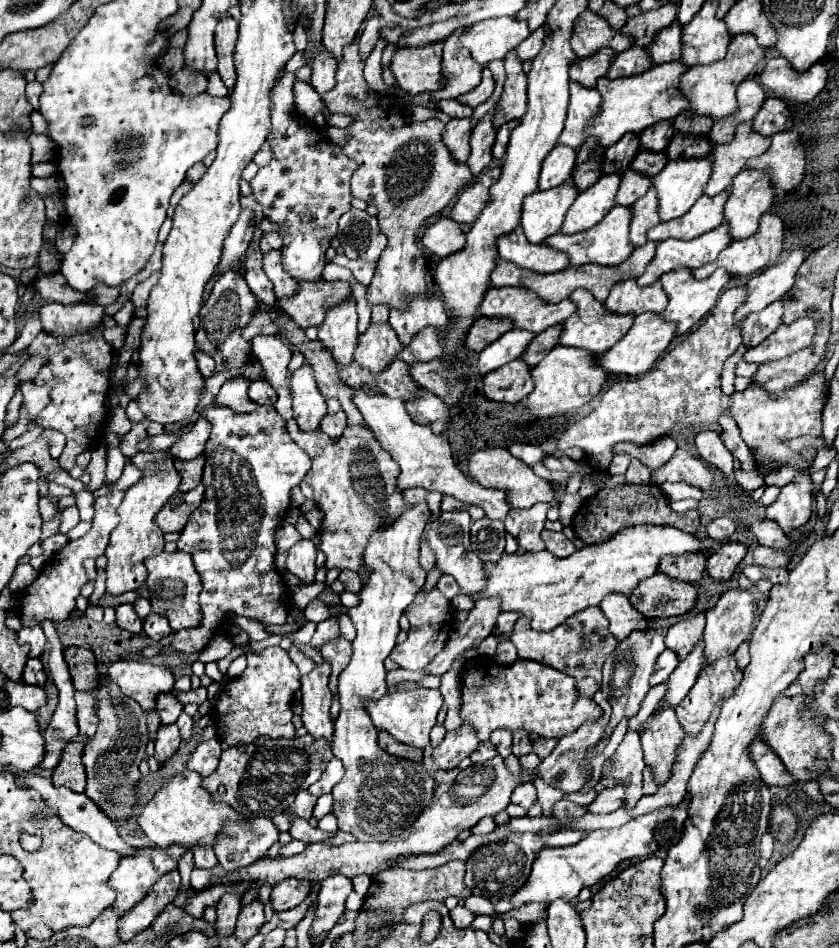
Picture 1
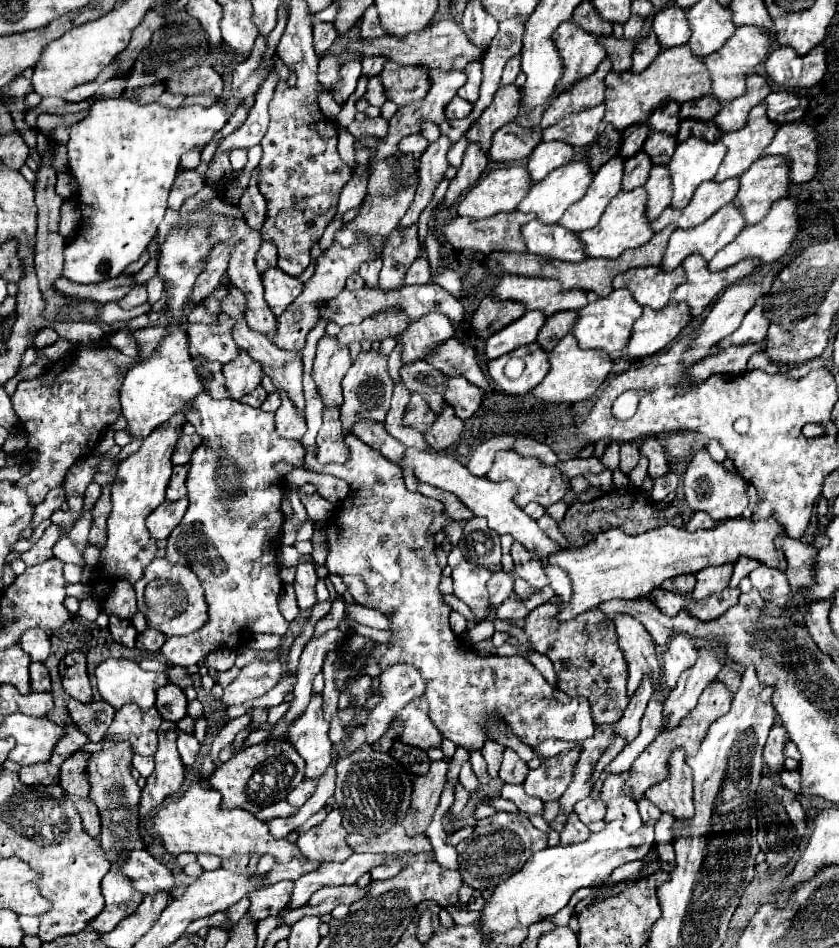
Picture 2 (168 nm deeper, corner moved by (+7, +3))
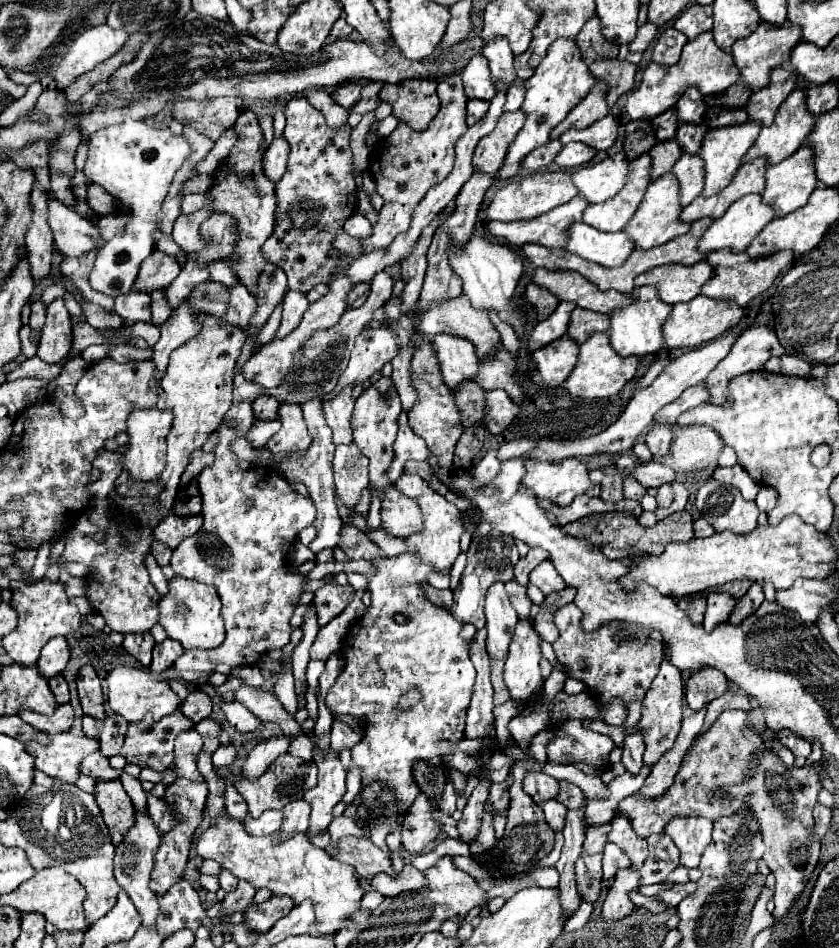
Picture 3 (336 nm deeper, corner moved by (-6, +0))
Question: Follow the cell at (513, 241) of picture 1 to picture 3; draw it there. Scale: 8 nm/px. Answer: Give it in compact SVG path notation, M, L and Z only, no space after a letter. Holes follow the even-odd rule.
M574 222L568 228L568 240L564 248L606 268L620 266L634 250L622 232L598 232L584 222Z

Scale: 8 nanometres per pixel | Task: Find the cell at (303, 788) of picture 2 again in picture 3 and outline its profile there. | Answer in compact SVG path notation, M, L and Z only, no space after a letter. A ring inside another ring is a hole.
M304 798L294 800L290 804L284 806L284 814L286 814L286 822L282 824L282 832L288 838L294 832L306 832L308 830L308 818L310 818L310 802L306 802Z

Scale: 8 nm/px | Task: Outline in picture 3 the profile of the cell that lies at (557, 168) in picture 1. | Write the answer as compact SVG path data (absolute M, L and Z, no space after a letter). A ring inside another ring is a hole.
M570 142L566 144L558 156L554 158L554 162L564 168L564 170L570 170L570 168L576 168L576 166L582 166L582 164L588 164L592 158L594 158L596 150L586 146L586 144L580 144L580 142Z

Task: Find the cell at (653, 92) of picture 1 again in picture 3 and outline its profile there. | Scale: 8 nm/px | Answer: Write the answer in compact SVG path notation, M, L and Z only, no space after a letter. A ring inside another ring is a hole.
M706 32L706 34L700 34L698 38L686 42L678 64L674 64L674 66L648 64L648 68L642 74L640 86L628 94L626 114L630 116L630 120L656 118L656 116L664 114L666 110L674 108L678 98L690 86L696 86L702 96L708 96L708 94L720 94L736 82L738 82L738 68L734 66L734 60L724 50L718 50L718 46L714 46L712 34Z

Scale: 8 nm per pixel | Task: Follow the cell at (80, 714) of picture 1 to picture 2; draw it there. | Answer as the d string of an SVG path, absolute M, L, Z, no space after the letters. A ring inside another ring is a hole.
M69 699L69 717L81 729L91 743L101 743L105 739L105 733L113 721L115 709L107 705L105 701L93 701L93 703L79 703L75 699Z

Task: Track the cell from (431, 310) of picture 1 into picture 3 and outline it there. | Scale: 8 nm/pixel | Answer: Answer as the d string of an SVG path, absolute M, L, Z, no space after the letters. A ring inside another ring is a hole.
M442 332L436 334L430 344L438 358L446 386L454 386L454 382L474 378L478 368L478 358L476 358L476 348L470 340Z

